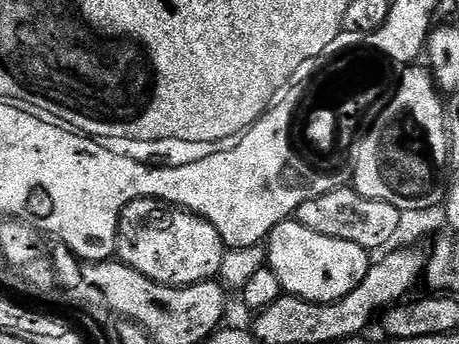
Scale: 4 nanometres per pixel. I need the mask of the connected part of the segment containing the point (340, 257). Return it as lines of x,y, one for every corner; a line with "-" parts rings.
295,218
285,220
269,236
267,241
267,267
279,278
282,293
298,296
313,304
330,304
341,300
367,274
371,263
370,253
355,242
343,242
339,238
327,238
307,230

